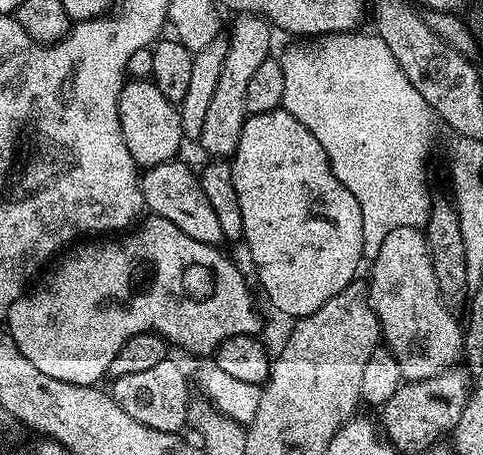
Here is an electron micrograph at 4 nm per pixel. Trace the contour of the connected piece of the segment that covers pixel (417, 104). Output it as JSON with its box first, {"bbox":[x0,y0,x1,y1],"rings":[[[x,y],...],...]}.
{"bbox":[280,33,434,261],"rings":[[[343,33],[327,35],[315,47],[290,47],[280,62],[284,69],[284,101],[281,110],[287,111],[324,148],[332,173],[360,201],[364,221],[363,256],[372,261],[384,245],[384,237],[392,229],[421,228],[430,216],[432,194],[426,184],[426,162],[430,159],[430,146],[434,143],[434,111],[420,97],[416,85],[404,77],[404,69],[392,57],[392,49],[384,45],[377,33]]]}

